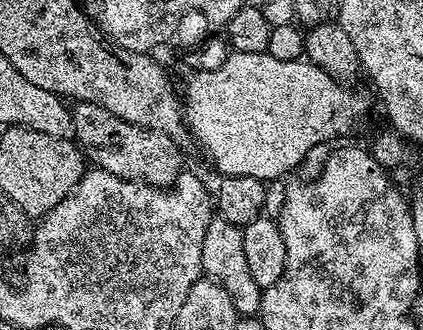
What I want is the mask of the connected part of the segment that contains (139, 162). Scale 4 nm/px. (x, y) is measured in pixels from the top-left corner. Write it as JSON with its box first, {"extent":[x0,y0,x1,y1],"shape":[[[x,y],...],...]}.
{"extent":[71,103,185,187],"shape":[[[76,103],[71,108],[72,135],[75,142],[80,144],[84,158],[93,168],[114,173],[114,177],[123,179],[137,179],[140,183],[149,183],[155,187],[171,187],[176,178],[185,170],[184,155],[180,152],[181,144],[177,140],[163,135],[157,131],[151,131],[145,127],[119,119],[106,109],[102,109],[93,103]]]}

